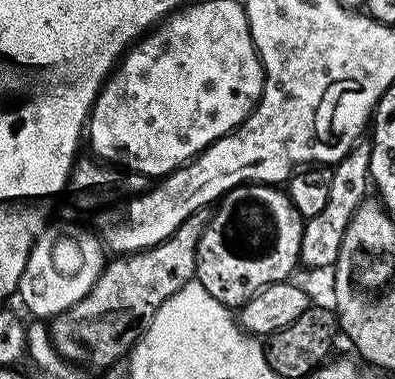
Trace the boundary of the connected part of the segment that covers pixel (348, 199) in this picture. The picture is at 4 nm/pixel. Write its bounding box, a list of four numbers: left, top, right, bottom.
[299,141,371,269]

